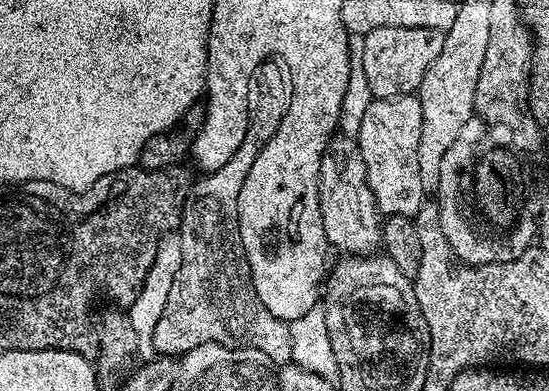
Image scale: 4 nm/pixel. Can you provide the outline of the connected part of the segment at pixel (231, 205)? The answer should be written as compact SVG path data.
M268 60L254 67L249 74L247 89L249 113L245 140L241 140L237 152L233 152L233 156L229 156L221 168L204 173L200 182L199 179L192 181L187 199L184 200L187 213L181 268L173 280L168 303L153 331L153 344L160 355L182 356L201 344L216 342L222 346L248 346L260 350L277 364L291 362L291 327L273 316L273 312L261 304L261 296L257 296L243 247L241 218L239 222L247 173L256 169L263 144L277 132L287 114L290 99L291 74L282 62Z

